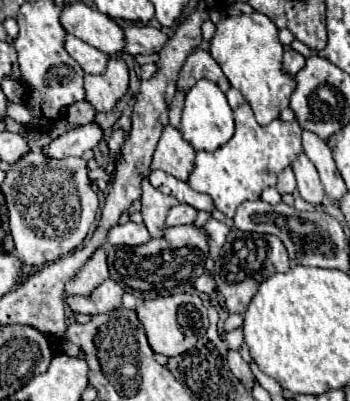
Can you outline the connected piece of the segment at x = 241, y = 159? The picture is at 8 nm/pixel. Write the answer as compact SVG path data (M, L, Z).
M247 102L233 110L235 118L235 134L233 138L217 148L215 152L197 152L193 172L187 178L187 184L201 194L211 196L213 206L223 212L227 218L233 218L237 206L245 200L257 200L261 192L269 186L275 186L277 174L287 168L301 148L301 128L299 122L285 122L275 118L271 124L257 124L253 110Z

